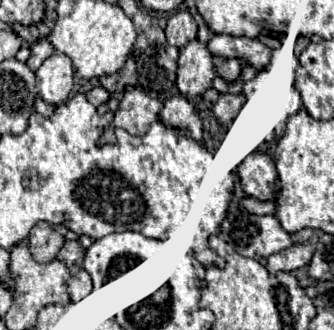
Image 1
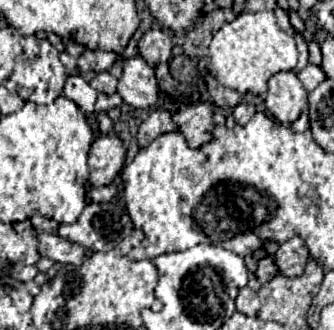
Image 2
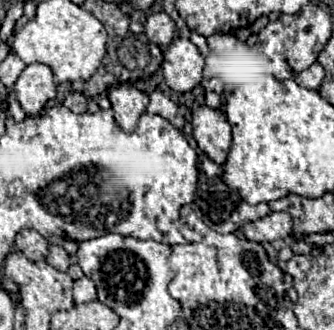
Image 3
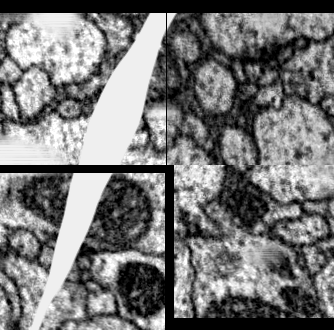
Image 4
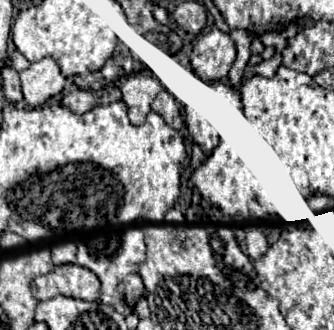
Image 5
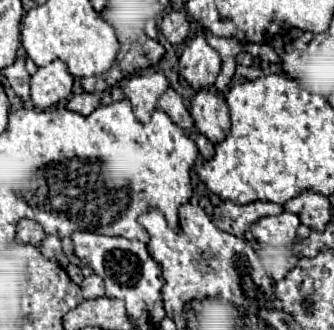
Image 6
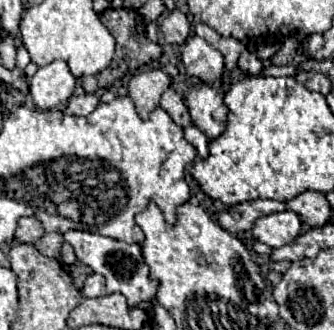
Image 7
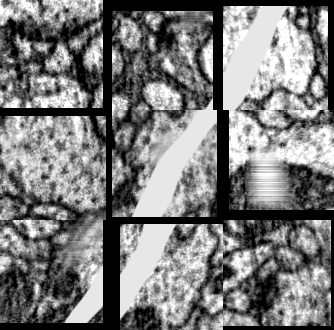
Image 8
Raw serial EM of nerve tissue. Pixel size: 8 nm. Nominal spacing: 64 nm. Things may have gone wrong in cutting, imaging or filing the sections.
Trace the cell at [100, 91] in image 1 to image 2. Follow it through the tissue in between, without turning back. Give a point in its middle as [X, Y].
[242, 113]

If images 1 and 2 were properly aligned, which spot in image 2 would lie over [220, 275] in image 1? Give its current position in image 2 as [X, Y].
[131, 270]

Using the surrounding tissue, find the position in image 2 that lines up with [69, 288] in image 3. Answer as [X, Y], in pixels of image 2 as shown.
[260, 298]

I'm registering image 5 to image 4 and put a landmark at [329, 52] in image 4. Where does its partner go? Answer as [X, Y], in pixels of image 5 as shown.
[333, 29]

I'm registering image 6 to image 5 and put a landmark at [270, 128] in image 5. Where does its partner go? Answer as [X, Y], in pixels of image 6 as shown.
[262, 141]

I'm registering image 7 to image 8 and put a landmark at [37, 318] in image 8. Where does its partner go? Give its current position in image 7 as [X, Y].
[274, 323]

